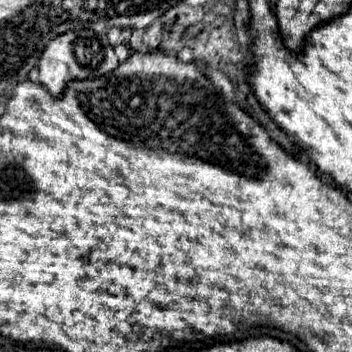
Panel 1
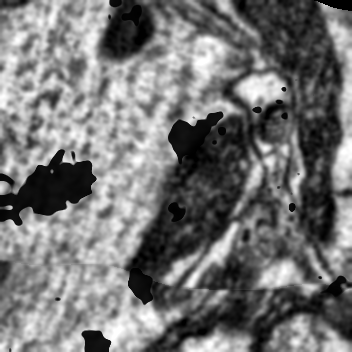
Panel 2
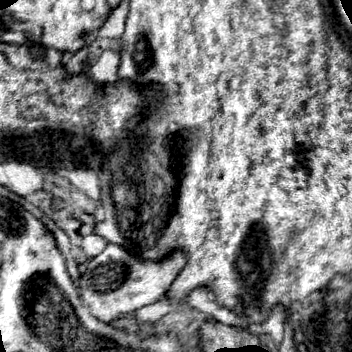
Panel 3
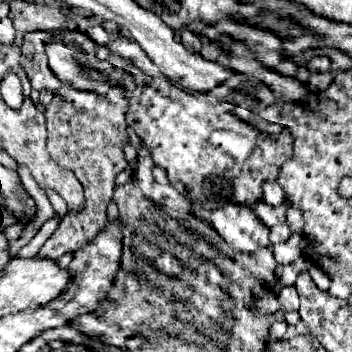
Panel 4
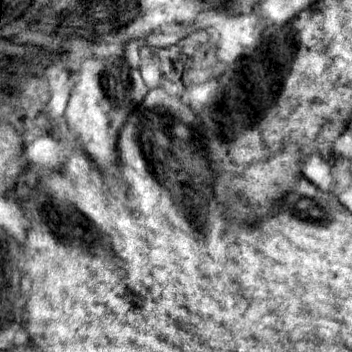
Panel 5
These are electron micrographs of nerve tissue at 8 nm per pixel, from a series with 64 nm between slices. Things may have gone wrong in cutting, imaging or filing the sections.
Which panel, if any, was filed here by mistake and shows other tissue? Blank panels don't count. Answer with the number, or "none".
4

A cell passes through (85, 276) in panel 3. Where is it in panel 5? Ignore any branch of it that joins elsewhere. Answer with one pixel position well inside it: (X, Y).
(107, 90)

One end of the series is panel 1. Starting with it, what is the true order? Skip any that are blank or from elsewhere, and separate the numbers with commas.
1, 2, 3, 5

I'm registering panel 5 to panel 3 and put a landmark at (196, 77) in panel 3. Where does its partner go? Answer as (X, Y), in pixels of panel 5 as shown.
(250, 246)

